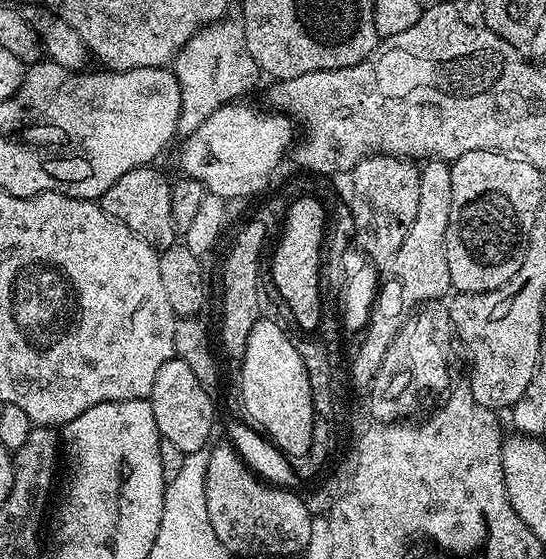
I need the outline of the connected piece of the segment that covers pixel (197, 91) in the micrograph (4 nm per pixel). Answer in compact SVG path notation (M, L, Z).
M219 20L196 30L195 35L179 49L178 56L173 59L177 84L181 88L181 116L178 129L180 135L186 136L197 132L197 128L201 128L201 124L205 124L205 120L209 120L213 112L242 99L239 97L246 90L253 89L258 84L259 78L261 79L259 66L253 60L253 56L249 56L249 48L245 48L242 25L238 21L231 21Z

